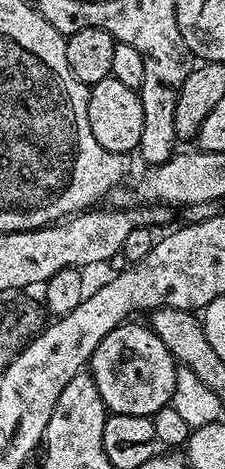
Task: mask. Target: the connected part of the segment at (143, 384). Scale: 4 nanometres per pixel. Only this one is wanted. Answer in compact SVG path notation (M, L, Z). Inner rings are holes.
M133 324L116 325L99 343L99 347L95 347L93 358L89 360L87 369L93 374L95 387L99 387L99 395L110 414L122 413L123 415L152 417L155 411L159 411L163 406L170 404L175 391L179 366L167 351L163 339L159 339L159 335L155 335L148 324Z

